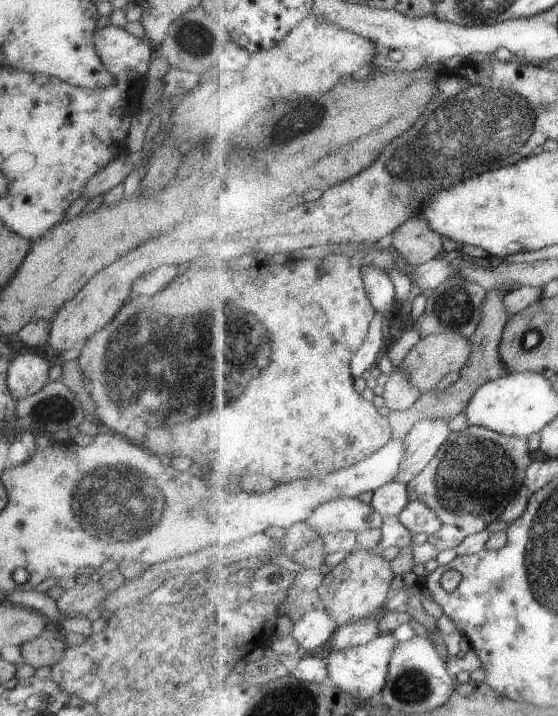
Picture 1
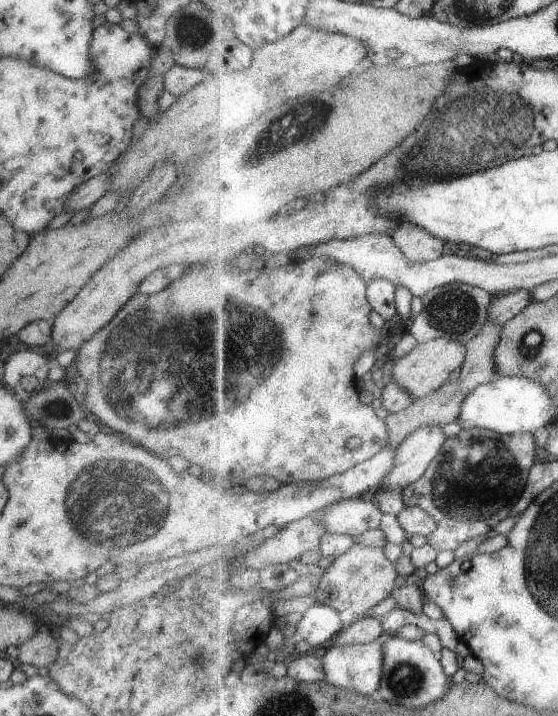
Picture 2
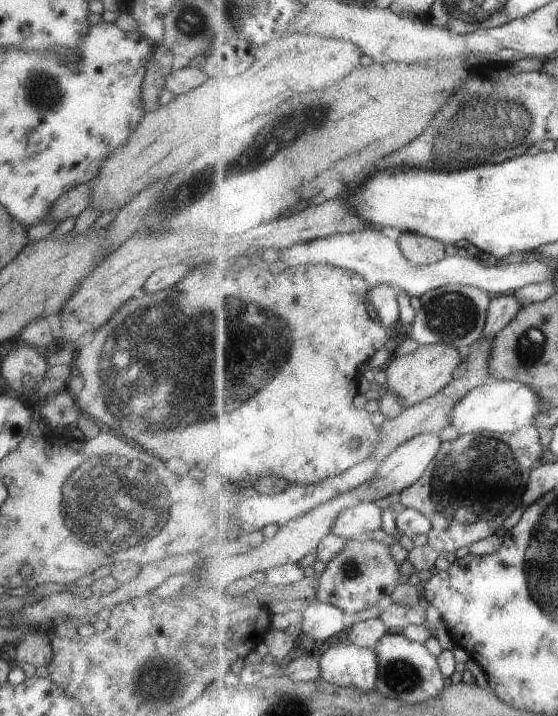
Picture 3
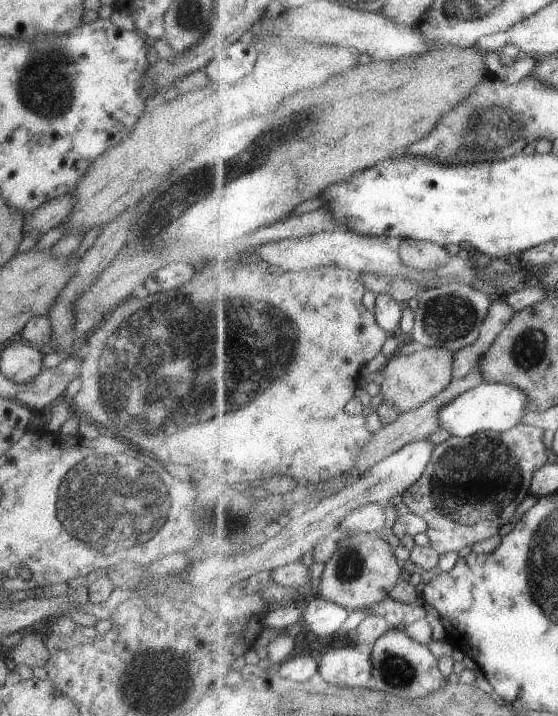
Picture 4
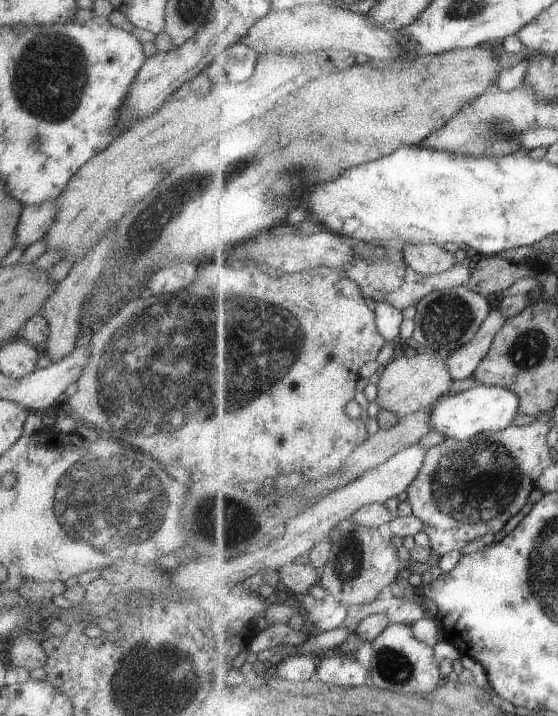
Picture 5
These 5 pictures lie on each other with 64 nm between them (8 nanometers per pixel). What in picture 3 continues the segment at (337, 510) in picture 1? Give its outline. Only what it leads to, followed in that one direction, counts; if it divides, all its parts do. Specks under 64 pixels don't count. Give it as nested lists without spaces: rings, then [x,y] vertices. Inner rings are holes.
[[[364,502],[348,508],[334,521],[332,532],[348,539],[365,538],[383,524],[383,510],[375,502]]]

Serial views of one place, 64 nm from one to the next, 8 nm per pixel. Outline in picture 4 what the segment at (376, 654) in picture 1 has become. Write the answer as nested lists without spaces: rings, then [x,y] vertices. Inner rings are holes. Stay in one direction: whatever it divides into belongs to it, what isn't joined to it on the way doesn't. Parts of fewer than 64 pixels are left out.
[[[350,641],[339,647],[330,647],[320,660],[318,672],[331,684],[367,689],[373,672],[371,654],[367,655],[359,652],[357,644]]]

